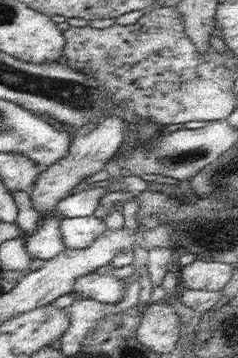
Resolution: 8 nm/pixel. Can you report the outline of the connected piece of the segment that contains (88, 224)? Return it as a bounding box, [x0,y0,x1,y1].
[61,214,106,249]

